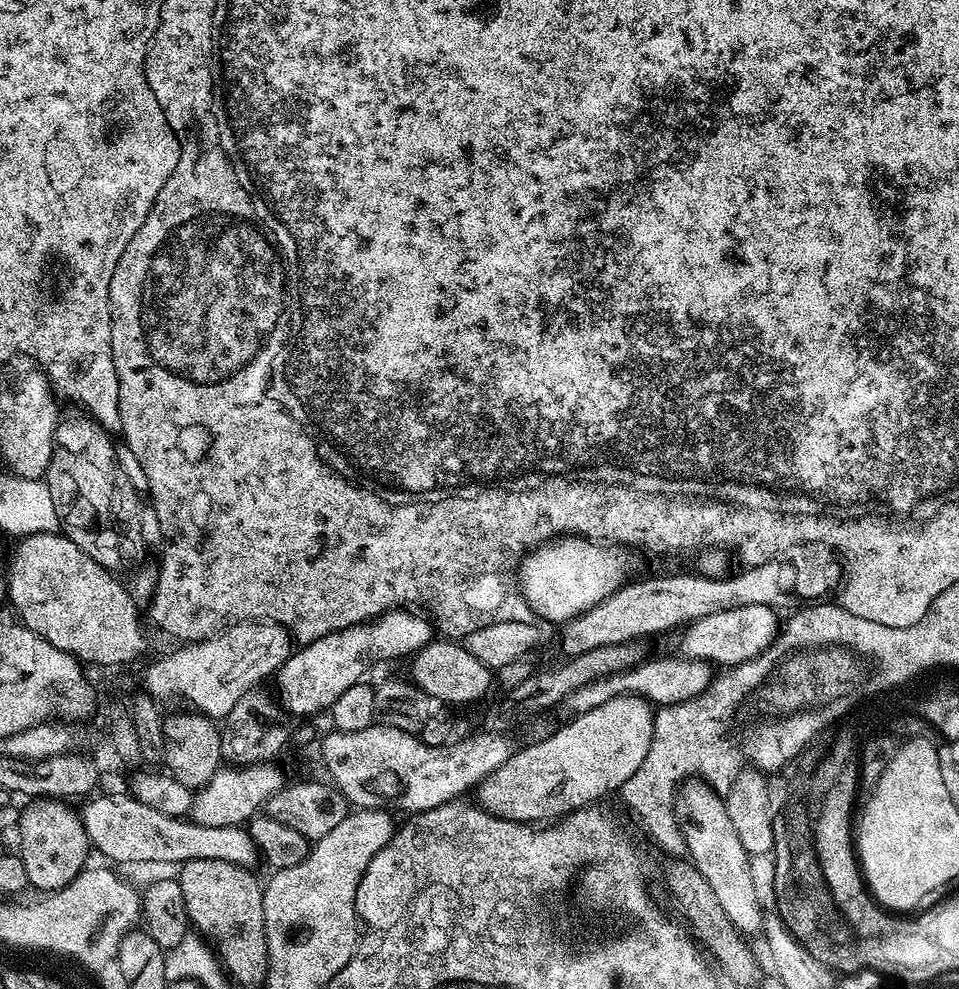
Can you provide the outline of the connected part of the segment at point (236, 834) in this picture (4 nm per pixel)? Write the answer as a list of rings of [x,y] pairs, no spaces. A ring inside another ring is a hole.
[[[96,794],[85,804],[88,805],[81,807],[79,813],[88,835],[88,843],[95,851],[97,848],[106,859],[113,860],[108,861],[113,865],[156,863],[179,866],[187,860],[210,858],[249,870],[257,867],[257,848],[247,827],[202,826],[179,816],[162,814],[162,810],[154,810],[154,806],[146,806],[131,795]]]

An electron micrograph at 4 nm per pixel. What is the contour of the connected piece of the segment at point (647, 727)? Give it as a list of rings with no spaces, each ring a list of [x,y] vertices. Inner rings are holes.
[[[619,696],[618,698],[610,698],[610,702],[602,702],[602,706],[594,706],[594,710],[582,713],[581,716],[571,717],[553,736],[548,736],[545,740],[540,740],[537,744],[525,744],[519,747],[508,762],[502,763],[502,766],[494,770],[493,773],[485,778],[478,787],[480,800],[479,807],[486,809],[491,816],[501,816],[503,820],[519,820],[521,822],[555,822],[568,815],[569,812],[577,812],[579,808],[586,808],[600,802],[603,796],[619,793],[620,787],[628,781],[638,770],[638,766],[642,766],[642,758],[646,758],[646,750],[649,749],[652,741],[652,718],[654,715],[653,705],[644,700],[641,696]]]

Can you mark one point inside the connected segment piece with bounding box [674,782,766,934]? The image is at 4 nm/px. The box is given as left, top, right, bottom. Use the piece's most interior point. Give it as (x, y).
(714, 848)

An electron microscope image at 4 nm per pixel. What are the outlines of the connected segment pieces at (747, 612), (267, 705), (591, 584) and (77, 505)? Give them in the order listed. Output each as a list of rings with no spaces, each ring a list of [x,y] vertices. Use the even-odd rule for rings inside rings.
[[[738,606],[734,610],[722,610],[722,614],[706,614],[706,618],[698,618],[679,633],[679,655],[690,660],[707,660],[716,666],[746,662],[762,654],[774,642],[778,631],[775,615],[777,613],[766,606]]]
[[[252,689],[238,698],[234,709],[224,717],[221,725],[220,741],[222,742],[223,761],[233,767],[244,767],[275,761],[276,757],[291,739],[291,727],[287,713],[273,697],[261,690]],[[272,700],[273,702],[272,702]]]
[[[562,536],[542,544],[520,562],[520,592],[541,621],[563,625],[610,598],[610,594],[617,592],[629,579],[628,564],[616,552],[619,551],[615,547],[578,536]]]
[[[79,415],[65,420],[63,417],[56,425],[46,483],[54,498],[54,510],[58,510],[63,535],[90,554],[94,562],[113,574],[121,574],[127,568],[135,569],[146,553],[139,526],[142,500],[118,464],[113,437],[92,416]]]

